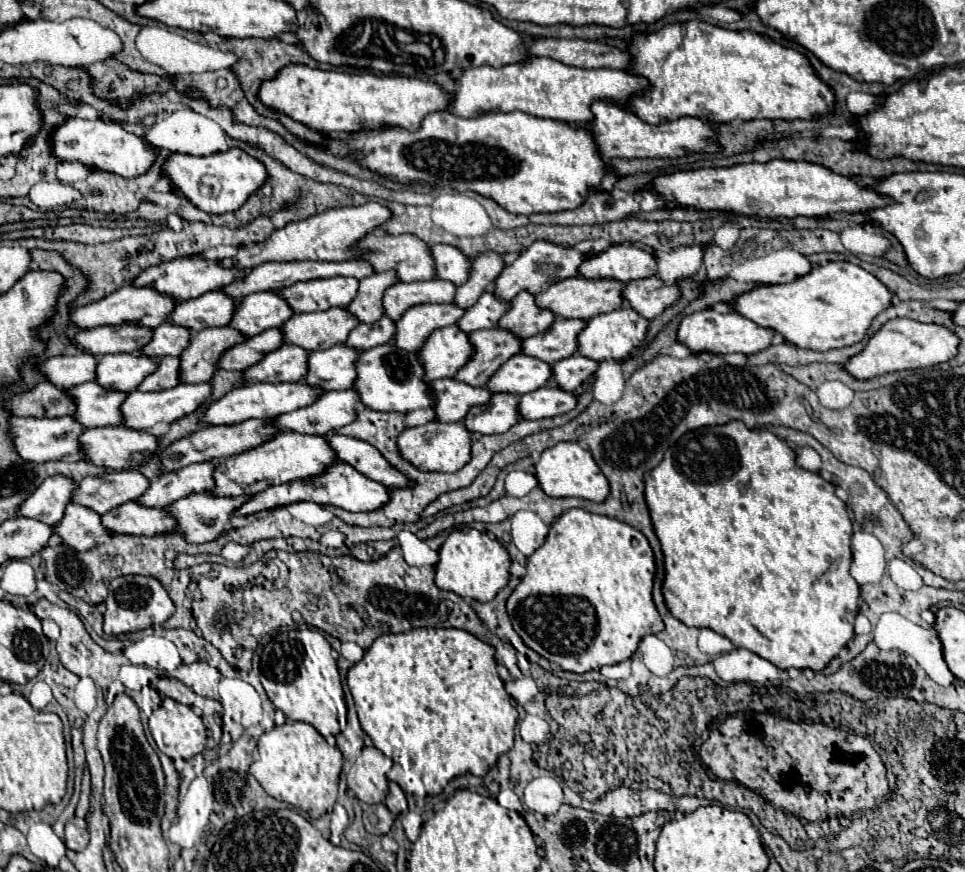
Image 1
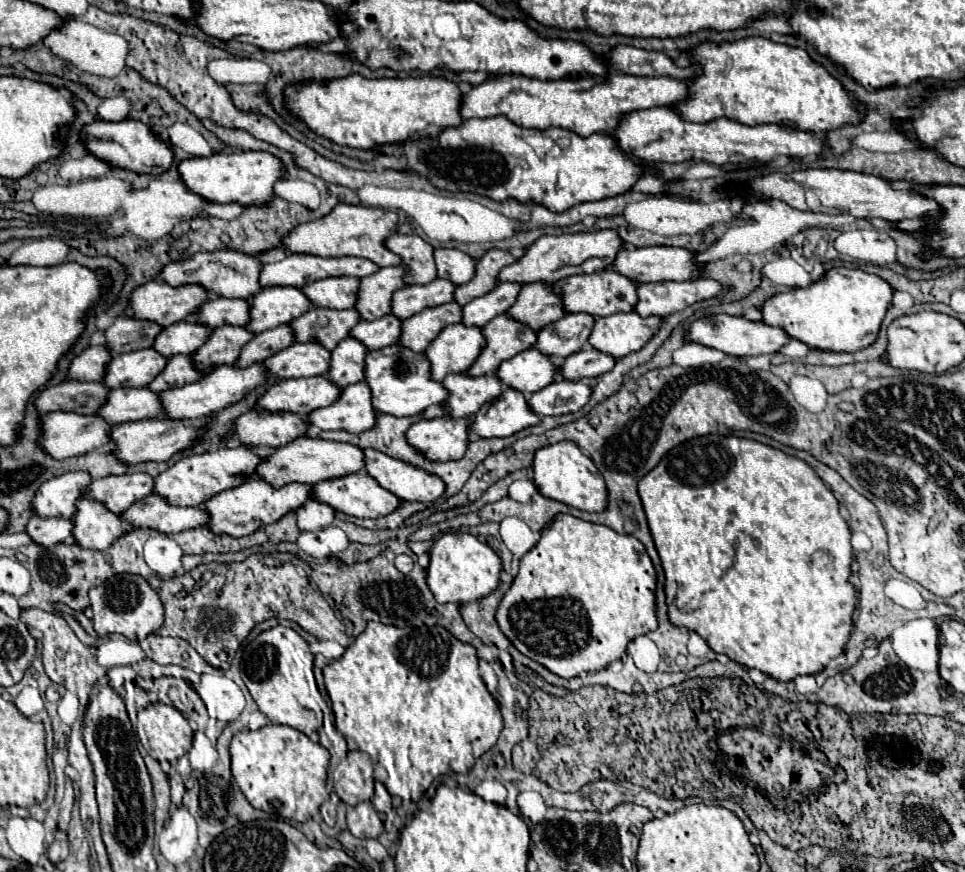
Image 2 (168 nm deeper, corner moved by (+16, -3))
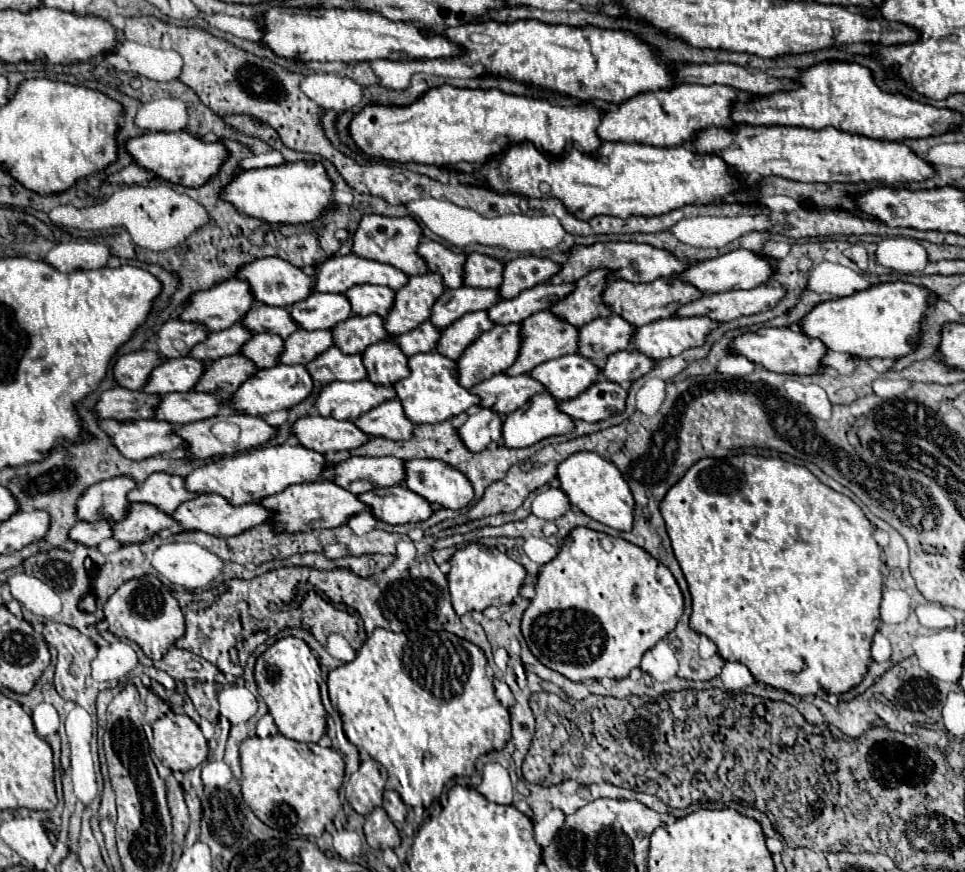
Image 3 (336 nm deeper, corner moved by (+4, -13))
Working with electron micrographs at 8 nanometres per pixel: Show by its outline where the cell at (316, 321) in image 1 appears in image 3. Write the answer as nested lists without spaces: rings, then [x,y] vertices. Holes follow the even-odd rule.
[[[354,315],[332,329],[334,343],[344,353],[364,353],[370,345],[382,341],[388,331],[384,331],[384,319],[380,315]]]

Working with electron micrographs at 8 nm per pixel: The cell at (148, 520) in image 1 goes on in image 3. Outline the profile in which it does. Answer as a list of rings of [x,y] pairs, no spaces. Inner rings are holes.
[[[198,495],[192,501],[182,503],[176,513],[172,515],[184,531],[204,531],[210,535],[238,535],[240,531],[248,531],[252,527],[258,527],[260,523],[266,523],[272,517],[272,511],[268,511],[264,505],[260,503],[248,503],[248,505],[232,505],[228,503],[222,495]]]

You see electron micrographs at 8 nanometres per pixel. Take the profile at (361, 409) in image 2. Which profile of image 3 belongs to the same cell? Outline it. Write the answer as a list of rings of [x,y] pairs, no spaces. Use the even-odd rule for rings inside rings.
[[[398,399],[374,407],[372,411],[354,419],[354,423],[372,437],[386,437],[396,441],[410,439],[414,431],[414,423],[404,415],[404,407]]]

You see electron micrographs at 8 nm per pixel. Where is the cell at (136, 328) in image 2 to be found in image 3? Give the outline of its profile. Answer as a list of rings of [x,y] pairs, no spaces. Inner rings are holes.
[[[170,319],[158,331],[158,347],[162,357],[186,357],[190,355],[192,347],[202,343],[208,337],[208,331],[202,323],[188,323],[182,319]]]

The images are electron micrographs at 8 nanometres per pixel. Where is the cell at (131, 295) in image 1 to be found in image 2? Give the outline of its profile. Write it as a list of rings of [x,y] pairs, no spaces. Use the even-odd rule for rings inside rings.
[[[148,281],[130,293],[128,311],[130,317],[144,317],[168,327],[190,317],[206,299],[208,293],[198,285],[170,287],[160,281]]]

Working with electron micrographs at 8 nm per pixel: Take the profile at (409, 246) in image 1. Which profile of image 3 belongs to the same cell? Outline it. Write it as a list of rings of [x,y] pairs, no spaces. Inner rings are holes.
[[[424,239],[420,243],[418,253],[424,257],[424,261],[428,263],[430,271],[440,273],[444,277],[444,285],[448,289],[456,289],[456,287],[460,287],[464,283],[464,279],[462,279],[464,261],[466,261],[464,253],[450,251],[442,243],[430,241],[430,239]]]

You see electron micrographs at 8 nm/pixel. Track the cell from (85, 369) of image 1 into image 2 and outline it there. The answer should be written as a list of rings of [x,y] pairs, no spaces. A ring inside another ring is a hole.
[[[100,345],[100,347],[88,347],[80,355],[76,355],[70,361],[68,367],[68,379],[74,381],[102,381],[104,377],[104,365],[110,359],[110,351]]]

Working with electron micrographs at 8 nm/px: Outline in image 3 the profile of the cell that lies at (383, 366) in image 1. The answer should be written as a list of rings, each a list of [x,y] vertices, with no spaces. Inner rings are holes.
[[[436,351],[418,353],[410,357],[408,367],[410,367],[410,377],[396,381],[394,387],[408,419],[412,419],[414,423],[440,423],[480,403],[478,395],[470,393],[458,383],[458,363],[454,359],[448,359]]]

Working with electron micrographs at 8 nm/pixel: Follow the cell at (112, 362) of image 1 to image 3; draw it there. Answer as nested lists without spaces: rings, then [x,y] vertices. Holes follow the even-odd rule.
[[[194,357],[168,359],[166,363],[162,363],[152,371],[152,377],[146,383],[144,391],[158,393],[158,395],[166,395],[174,391],[190,391],[200,381],[204,367],[206,363]]]

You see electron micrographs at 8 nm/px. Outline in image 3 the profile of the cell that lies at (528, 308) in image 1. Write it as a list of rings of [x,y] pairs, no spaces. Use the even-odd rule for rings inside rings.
[[[592,271],[586,277],[576,281],[576,289],[552,305],[552,311],[572,323],[574,327],[582,327],[596,317],[608,317],[612,313],[610,307],[604,305],[602,293],[608,283],[608,271]]]

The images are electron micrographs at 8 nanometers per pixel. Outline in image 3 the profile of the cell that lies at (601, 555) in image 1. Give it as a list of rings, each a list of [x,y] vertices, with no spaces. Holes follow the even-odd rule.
[[[576,527],[562,543],[556,559],[552,559],[550,563],[546,563],[538,575],[538,583],[536,583],[536,597],[530,601],[530,607],[524,611],[524,617],[522,617],[522,633],[524,633],[524,639],[530,647],[530,651],[550,669],[562,673],[564,677],[568,677],[570,681],[586,681],[586,679],[604,679],[604,677],[610,677],[610,679],[624,679],[628,677],[628,673],[632,669],[636,669],[642,661],[642,655],[652,649],[658,641],[662,641],[674,627],[676,623],[680,621],[680,615],[684,611],[684,597],[682,597],[682,591],[674,579],[674,575],[668,571],[668,567],[664,567],[660,561],[656,561],[650,553],[646,553],[644,549],[620,539],[620,537],[610,537],[606,533],[598,533],[598,531],[592,531],[588,527]],[[602,541],[610,541],[610,549],[606,549],[602,545]]]

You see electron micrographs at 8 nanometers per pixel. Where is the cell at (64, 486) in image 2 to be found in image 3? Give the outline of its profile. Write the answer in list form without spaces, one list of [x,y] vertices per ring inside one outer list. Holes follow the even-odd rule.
[[[126,475],[94,483],[78,499],[78,519],[82,521],[120,521],[132,505],[126,495],[136,489],[138,483]]]

